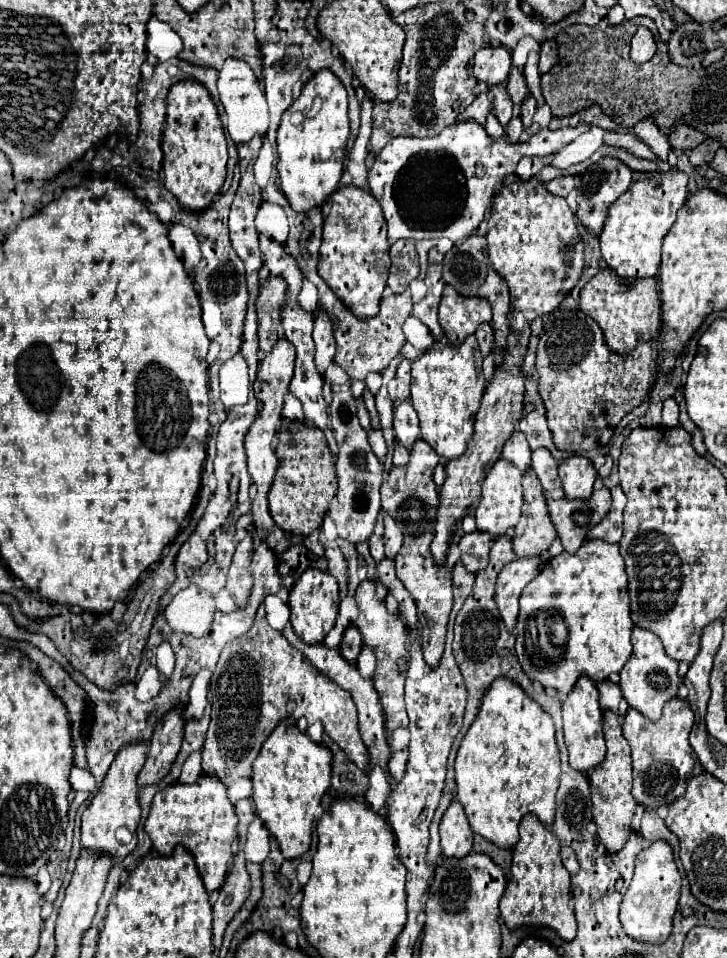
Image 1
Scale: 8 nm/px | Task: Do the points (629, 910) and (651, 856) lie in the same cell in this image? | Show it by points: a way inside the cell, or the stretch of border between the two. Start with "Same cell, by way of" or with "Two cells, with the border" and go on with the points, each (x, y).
Same cell, by way of (628, 904)

